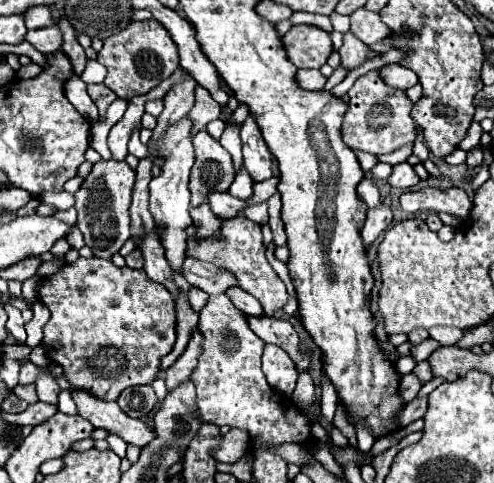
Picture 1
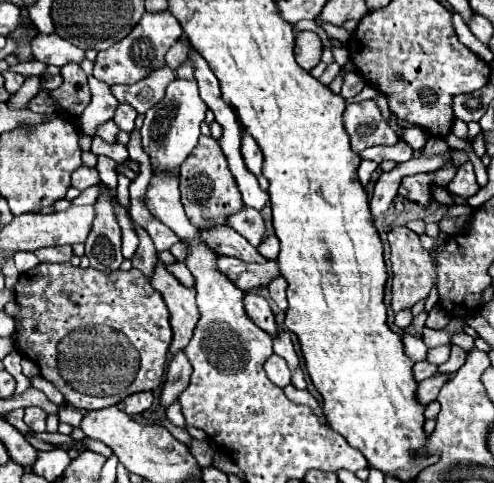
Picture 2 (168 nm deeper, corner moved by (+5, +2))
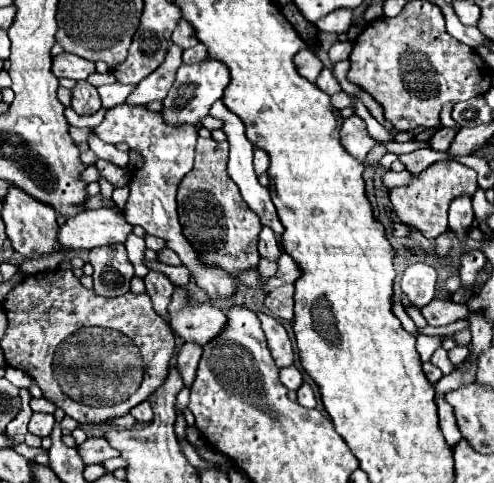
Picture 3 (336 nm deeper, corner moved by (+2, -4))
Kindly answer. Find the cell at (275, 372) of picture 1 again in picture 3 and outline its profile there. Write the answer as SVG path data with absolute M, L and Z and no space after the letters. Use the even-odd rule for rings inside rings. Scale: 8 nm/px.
M287 366L279 370L279 382L283 382L289 390L297 390L303 382L303 376L295 366Z

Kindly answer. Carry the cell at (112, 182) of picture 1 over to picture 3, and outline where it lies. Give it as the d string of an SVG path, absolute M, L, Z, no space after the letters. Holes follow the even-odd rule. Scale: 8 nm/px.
M109 244L89 250L89 262L93 266L93 290L99 296L115 298L129 290L133 266L127 260L123 244Z

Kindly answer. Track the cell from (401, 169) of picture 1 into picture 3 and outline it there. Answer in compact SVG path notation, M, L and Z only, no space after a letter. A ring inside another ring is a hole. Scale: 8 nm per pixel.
M453 160L431 164L427 170L417 174L417 178L409 186L391 190L389 198L395 214L403 224L421 230L427 238L437 238L447 230L447 210L451 200L457 196L473 196L475 190L477 190L477 172Z

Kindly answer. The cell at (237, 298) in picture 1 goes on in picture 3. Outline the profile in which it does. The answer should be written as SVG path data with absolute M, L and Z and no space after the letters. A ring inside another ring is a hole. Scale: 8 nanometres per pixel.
M257 312L257 318L259 318L261 328L265 332L265 338L267 338L269 350L275 358L275 364L279 368L291 366L293 364L293 346L291 346L291 340L289 340L285 328L281 326L281 322L269 314L263 314L263 312Z

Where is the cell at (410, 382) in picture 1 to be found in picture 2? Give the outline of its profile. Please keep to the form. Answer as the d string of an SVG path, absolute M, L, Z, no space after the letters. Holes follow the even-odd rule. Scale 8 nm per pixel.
M422 360L422 362L414 364L414 378L416 378L416 382L422 382L422 380L426 380L428 376L432 376L436 372L438 372L438 366L430 364L428 360Z

